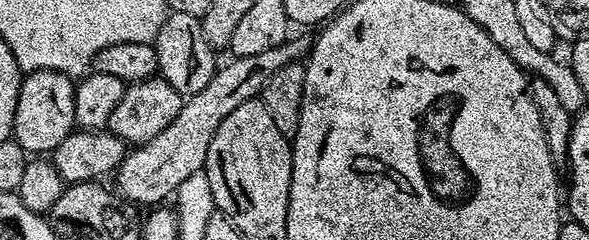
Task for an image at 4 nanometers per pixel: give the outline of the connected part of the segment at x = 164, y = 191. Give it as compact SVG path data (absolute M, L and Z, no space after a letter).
M289 38L281 46L273 46L273 50L265 50L261 54L249 54L248 56L236 56L228 59L228 64L216 67L213 78L205 90L186 97L173 122L157 134L147 144L135 146L128 151L115 171L113 180L116 180L116 191L128 203L139 206L155 206L163 200L174 195L181 182L189 178L191 174L202 171L206 167L209 154L209 142L213 142L213 134L241 102L249 102L256 99L262 93L265 82L273 78L281 66L302 61L308 55L308 41Z

